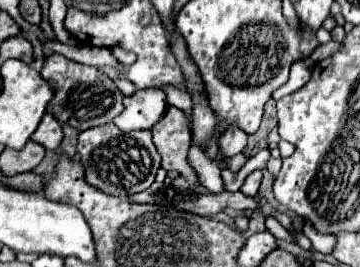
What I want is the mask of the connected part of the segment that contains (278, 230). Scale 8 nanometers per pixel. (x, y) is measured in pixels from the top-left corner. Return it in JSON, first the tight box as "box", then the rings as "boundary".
{"box":[265,217,294,242],"boundary":[[[268,217],[265,219],[265,227],[276,239],[294,242],[291,232],[286,230],[274,217]]]}

